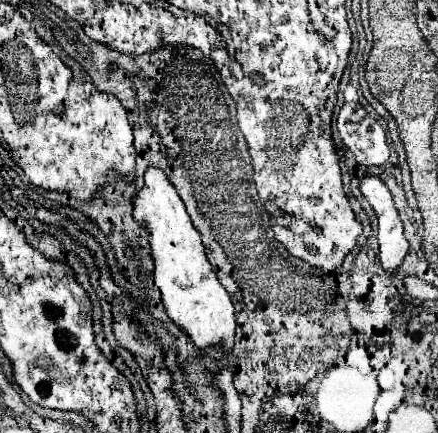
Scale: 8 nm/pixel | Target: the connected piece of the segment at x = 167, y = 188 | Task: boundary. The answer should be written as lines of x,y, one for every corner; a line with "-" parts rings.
148,166
146,174
144,174
144,186
134,194
132,206
134,206
134,212
132,212
134,220
138,224
142,224
148,230
148,234
150,234
150,256
154,260
154,284
160,288
162,302
166,306
168,316
178,326
182,326
186,330
186,334
190,336
190,340
198,348
208,348
212,344
222,344
224,352
228,352
232,348
232,344
234,344
234,330
236,330
234,306
230,302
228,292
218,282
212,264
206,260
200,234
192,226
192,220
190,220
190,216
188,216
180,196
176,194
174,184
168,180
168,176
160,168

